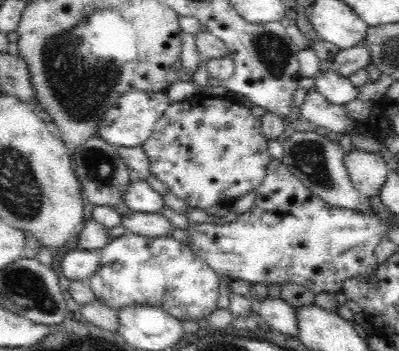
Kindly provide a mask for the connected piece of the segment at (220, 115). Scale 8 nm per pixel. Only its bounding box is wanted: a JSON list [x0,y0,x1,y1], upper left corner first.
[143,98,269,210]

